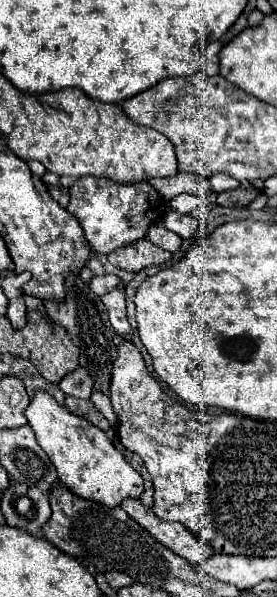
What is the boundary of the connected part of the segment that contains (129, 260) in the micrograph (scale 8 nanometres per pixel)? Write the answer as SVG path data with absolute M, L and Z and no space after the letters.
M142 238L142 240L136 240L132 244L126 244L114 252L110 252L108 256L108 262L122 268L122 270L128 270L128 272L140 272L148 266L154 266L154 264L164 264L172 258L170 252L154 246L150 240Z

